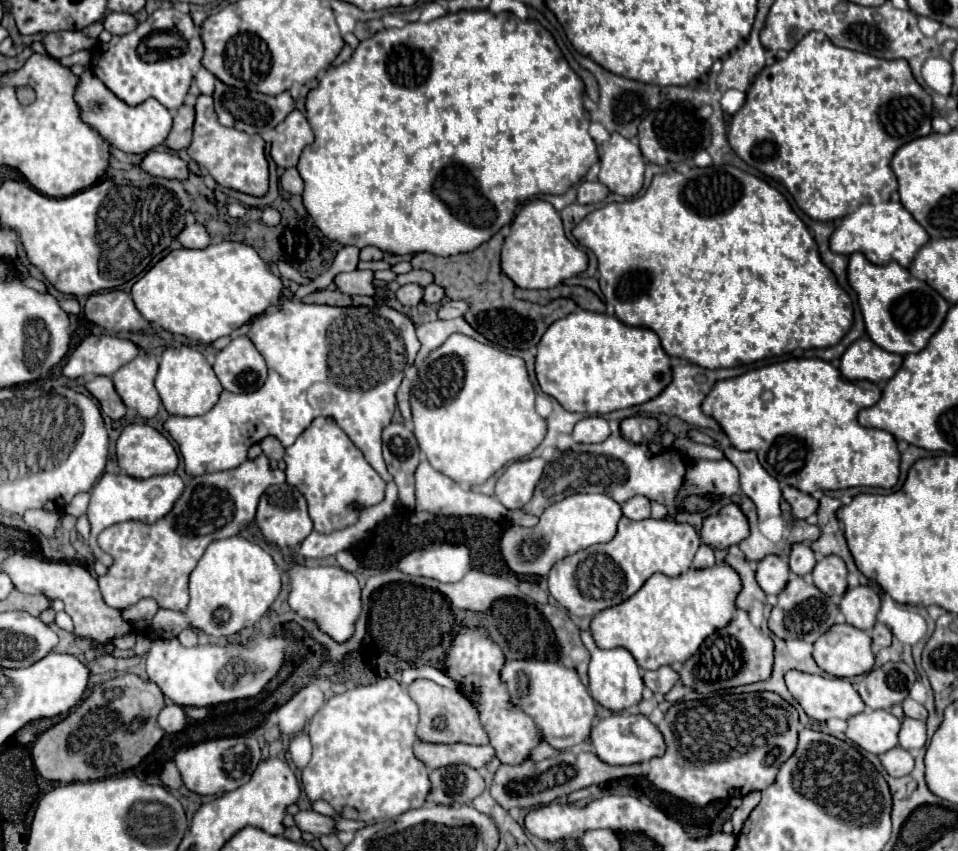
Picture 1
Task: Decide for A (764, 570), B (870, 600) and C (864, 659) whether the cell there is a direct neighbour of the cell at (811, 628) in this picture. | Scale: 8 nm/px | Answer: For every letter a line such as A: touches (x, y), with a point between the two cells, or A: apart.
A: touches (782, 589)
B: touches (839, 608)
C: touches (825, 632)

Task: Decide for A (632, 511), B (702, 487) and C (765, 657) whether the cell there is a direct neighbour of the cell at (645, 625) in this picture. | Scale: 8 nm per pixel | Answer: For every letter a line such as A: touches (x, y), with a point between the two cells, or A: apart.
A: apart
B: apart
C: touches (707, 637)

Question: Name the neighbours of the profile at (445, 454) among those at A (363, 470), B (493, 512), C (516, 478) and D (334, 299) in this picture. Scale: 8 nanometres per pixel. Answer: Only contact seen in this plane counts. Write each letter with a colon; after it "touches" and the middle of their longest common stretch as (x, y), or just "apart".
A: apart
B: touches (445, 475)
C: touches (508, 464)
D: apart

